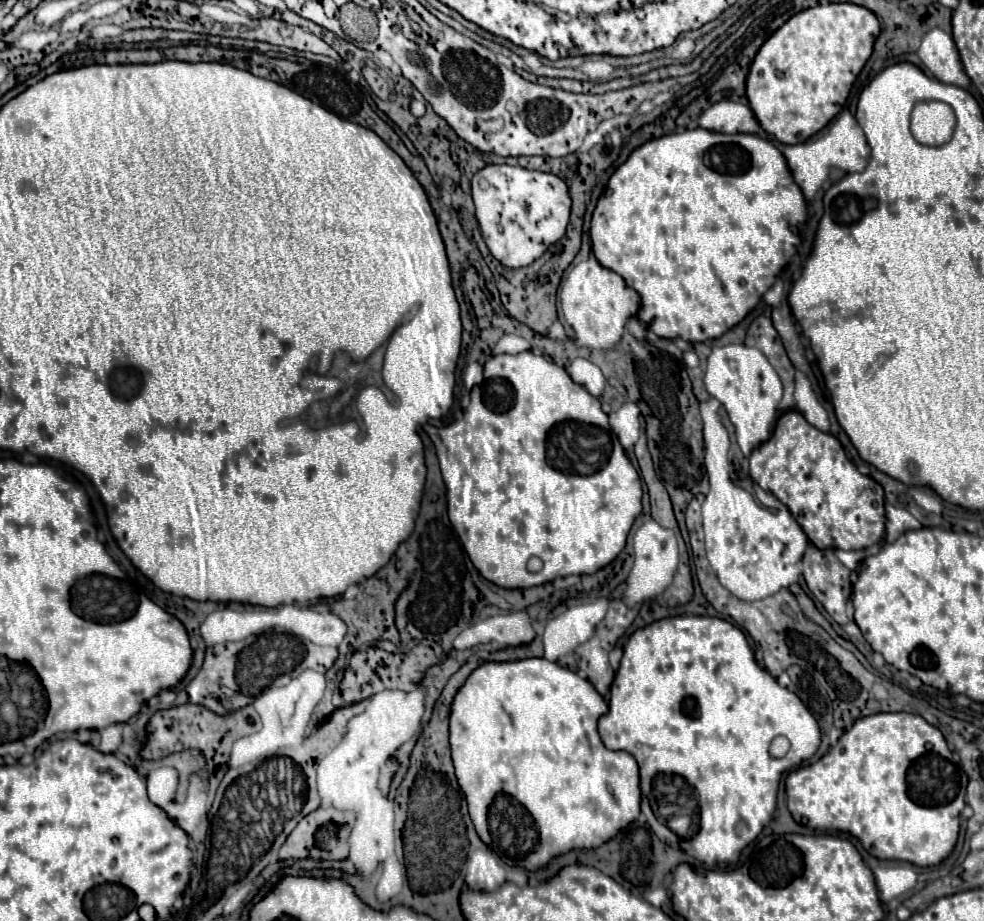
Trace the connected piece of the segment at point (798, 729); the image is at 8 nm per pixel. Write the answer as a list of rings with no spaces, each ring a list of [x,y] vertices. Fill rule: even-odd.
[[[687,615],[687,617],[669,617],[669,619],[661,619],[655,621],[643,629],[637,629],[625,649],[623,649],[623,659],[621,659],[621,667],[615,675],[615,681],[611,685],[611,701],[609,701],[609,711],[605,717],[599,719],[599,733],[601,739],[605,743],[607,749],[611,751],[627,751],[631,753],[637,763],[639,763],[639,771],[641,771],[641,791],[643,795],[649,795],[651,807],[653,811],[657,811],[665,821],[669,821],[673,815],[689,815],[693,819],[693,825],[689,829],[687,837],[681,837],[679,847],[699,859],[701,863],[705,863],[709,869],[715,865],[727,865],[727,863],[737,863],[741,857],[741,851],[753,843],[757,839],[757,835],[763,831],[763,827],[773,819],[773,811],[777,807],[777,791],[779,791],[779,783],[783,773],[795,769],[801,765],[801,761],[811,759],[815,755],[815,751],[821,745],[821,735],[819,735],[819,725],[815,721],[815,717],[807,711],[807,707],[803,705],[803,701],[787,691],[785,687],[781,687],[777,683],[775,677],[771,677],[767,671],[759,669],[753,651],[743,635],[743,631],[739,627],[735,627],[733,623],[727,623],[719,617],[695,617],[695,615]],[[777,735],[785,735],[791,743],[791,753],[787,753],[783,759],[773,759],[769,755],[769,743],[777,737]]]

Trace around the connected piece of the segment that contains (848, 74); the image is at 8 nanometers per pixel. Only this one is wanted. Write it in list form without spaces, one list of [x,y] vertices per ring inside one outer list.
[[[827,3],[793,15],[763,43],[747,77],[747,99],[761,127],[789,145],[821,131],[845,105],[879,33],[877,15],[855,3]]]

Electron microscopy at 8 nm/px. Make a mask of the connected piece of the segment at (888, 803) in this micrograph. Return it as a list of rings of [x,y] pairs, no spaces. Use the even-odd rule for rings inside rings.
[[[875,713],[857,719],[837,745],[817,763],[791,771],[785,787],[789,795],[787,807],[799,825],[819,831],[849,833],[879,859],[897,859],[919,867],[931,867],[949,857],[957,843],[959,815],[965,807],[967,775],[953,763],[943,733],[929,725],[921,715]]]

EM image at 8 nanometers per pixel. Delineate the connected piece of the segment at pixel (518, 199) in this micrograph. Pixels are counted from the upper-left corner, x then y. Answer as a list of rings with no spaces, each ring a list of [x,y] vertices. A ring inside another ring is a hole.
[[[487,165],[475,173],[471,189],[483,239],[493,257],[505,267],[519,269],[531,265],[565,235],[571,197],[567,183],[557,175],[513,165]]]

